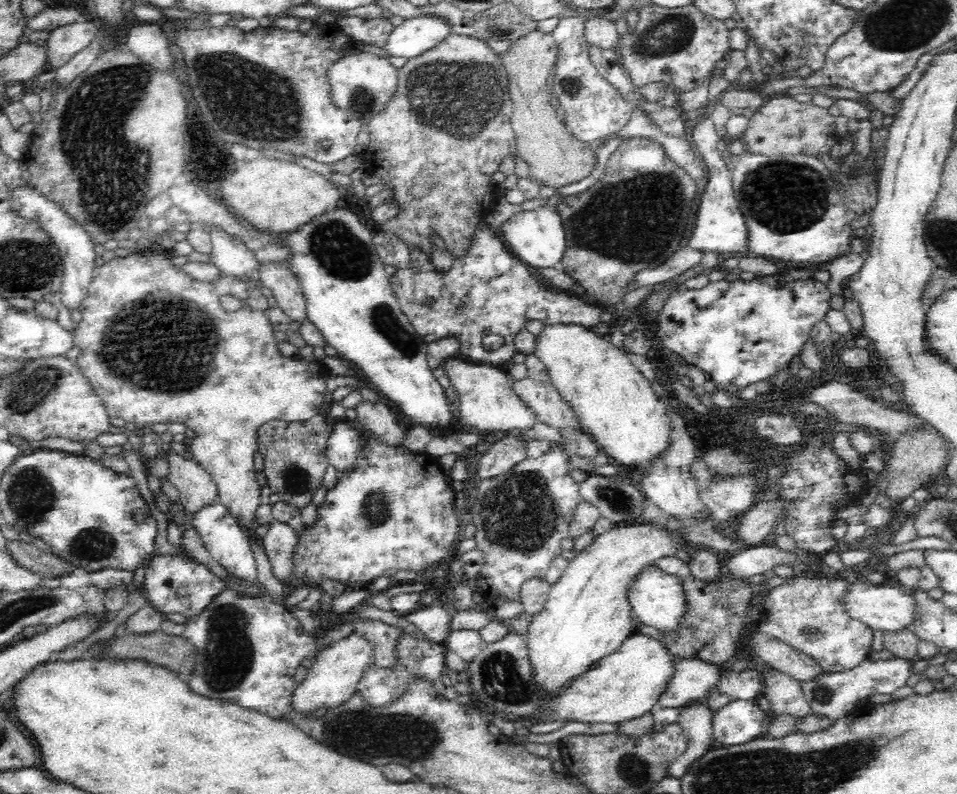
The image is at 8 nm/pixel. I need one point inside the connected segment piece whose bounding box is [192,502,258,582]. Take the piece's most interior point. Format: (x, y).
(223, 536)

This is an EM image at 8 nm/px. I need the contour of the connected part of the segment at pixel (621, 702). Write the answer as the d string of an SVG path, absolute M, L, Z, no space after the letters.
M634 632L622 642L622 646L600 660L596 668L576 680L554 704L552 714L556 720L566 718L570 722L610 722L622 724L634 718L642 718L652 712L668 684L674 678L674 654L670 648L652 636Z

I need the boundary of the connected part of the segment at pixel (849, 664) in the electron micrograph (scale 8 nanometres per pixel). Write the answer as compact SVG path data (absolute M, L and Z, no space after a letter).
M792 578L784 580L782 586L774 588L766 600L764 610L758 620L758 632L794 648L818 664L824 666L826 674L846 672L868 660L872 652L872 630L852 620L844 614L840 598L846 594L848 580L830 580L830 578Z

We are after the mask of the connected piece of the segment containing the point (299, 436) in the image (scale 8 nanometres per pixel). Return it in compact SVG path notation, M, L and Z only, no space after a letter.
M314 414L312 418L298 422L268 420L256 430L256 448L264 458L264 474L268 478L272 494L276 494L282 502L296 506L298 512L314 500L316 490L320 488L320 482L326 476L326 446L334 424L336 418L328 414Z

